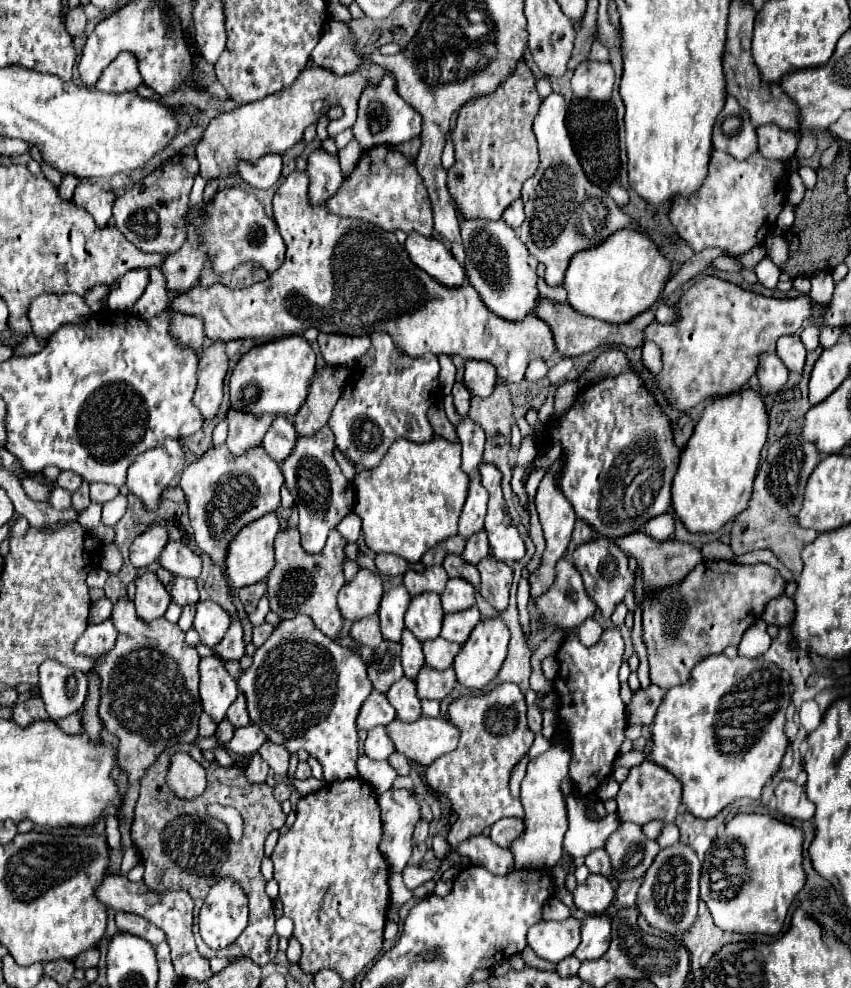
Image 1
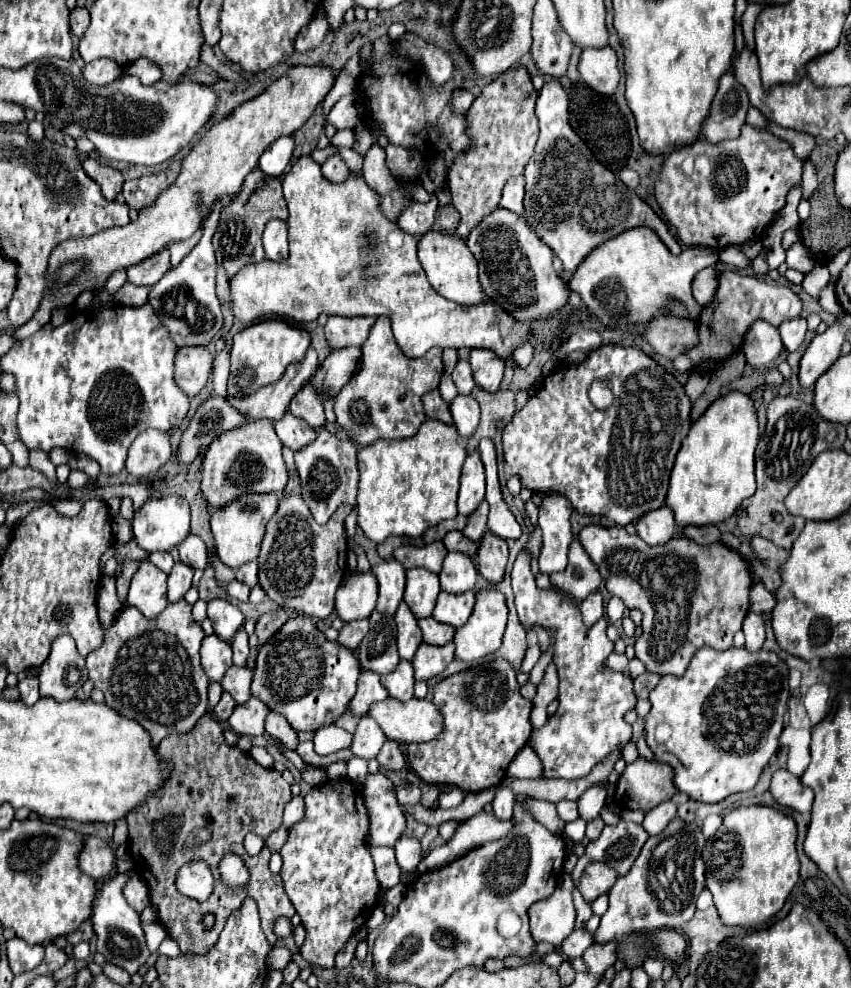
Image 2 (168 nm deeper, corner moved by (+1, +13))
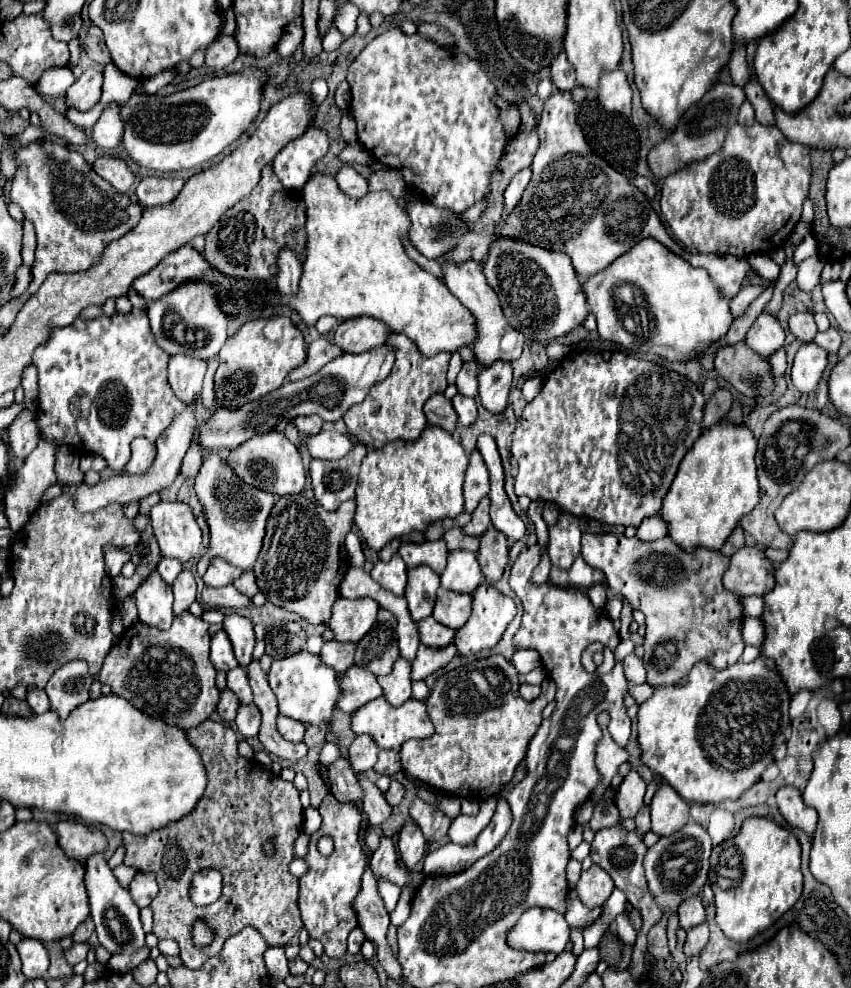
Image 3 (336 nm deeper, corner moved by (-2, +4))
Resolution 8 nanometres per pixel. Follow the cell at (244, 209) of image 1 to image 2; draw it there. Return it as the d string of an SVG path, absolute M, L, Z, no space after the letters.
M271 219L263 233L263 247L267 253L267 259L271 261L283 261L289 255L287 247L287 223Z

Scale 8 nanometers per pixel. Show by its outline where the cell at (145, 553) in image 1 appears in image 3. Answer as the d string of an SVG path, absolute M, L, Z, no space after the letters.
M158 502L150 510L154 538L164 558L176 558L182 564L202 554L202 534L184 502Z

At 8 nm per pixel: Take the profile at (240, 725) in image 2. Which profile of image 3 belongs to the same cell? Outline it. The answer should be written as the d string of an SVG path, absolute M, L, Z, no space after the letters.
M242 704L234 722L244 738L254 738L260 730L260 710L256 708L256 704Z

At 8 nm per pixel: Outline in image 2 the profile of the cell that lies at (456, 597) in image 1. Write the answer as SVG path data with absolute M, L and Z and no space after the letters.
M459 551L447 553L439 577L441 577L441 589L447 593L471 591L477 581L475 561Z

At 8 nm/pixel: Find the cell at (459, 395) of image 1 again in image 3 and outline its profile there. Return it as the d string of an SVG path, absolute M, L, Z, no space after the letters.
M470 360L470 362L464 362L460 374L458 374L458 380L456 380L456 386L458 386L458 392L462 396L470 396L470 398L476 398L478 396L478 382L476 382L476 376L478 376L478 362L476 360Z

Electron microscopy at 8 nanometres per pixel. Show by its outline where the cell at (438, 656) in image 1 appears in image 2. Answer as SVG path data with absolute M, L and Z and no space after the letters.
M433 617L419 619L419 627L423 631L423 641L425 643L433 643L433 645L451 643L453 635L455 635L455 627L451 627L447 623L439 623Z

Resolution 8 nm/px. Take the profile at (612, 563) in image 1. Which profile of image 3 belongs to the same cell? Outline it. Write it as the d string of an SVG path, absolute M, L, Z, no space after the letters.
M584 534L582 536L582 558L604 572L606 584L612 594L622 596L630 602L632 610L642 610L646 616L646 636L644 636L644 666L648 672L650 686L680 684L692 666L700 660L710 662L714 668L726 668L740 660L742 642L742 598L730 592L722 584L722 576L730 564L728 556L716 550L696 548L694 552L682 550L672 538L656 542L642 542L638 538L626 538L624 534Z

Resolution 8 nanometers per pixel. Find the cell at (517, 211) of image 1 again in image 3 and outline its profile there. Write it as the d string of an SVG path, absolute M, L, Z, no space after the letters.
M530 168L520 170L520 172L512 178L512 182L508 184L508 188L506 188L506 192L504 192L504 216L508 216L508 212L512 212L512 208L516 208L516 204L520 202L522 192L526 190L526 186L528 186L528 182L530 182L530 176L532 176Z

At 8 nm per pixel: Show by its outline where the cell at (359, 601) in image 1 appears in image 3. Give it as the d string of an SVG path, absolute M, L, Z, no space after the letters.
M338 598L328 626L340 642L358 642L374 624L380 606L372 598Z

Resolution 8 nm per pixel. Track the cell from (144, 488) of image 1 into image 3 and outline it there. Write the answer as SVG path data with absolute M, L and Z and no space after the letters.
M136 438L132 442L132 458L126 464L126 472L128 474L146 472L152 466L154 458L156 458L156 446L146 438Z

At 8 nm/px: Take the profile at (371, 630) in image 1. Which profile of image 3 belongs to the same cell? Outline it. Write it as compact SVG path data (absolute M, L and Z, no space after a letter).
M326 642L320 656L324 664L330 664L340 676L354 664L354 652L356 652L356 644L354 642Z

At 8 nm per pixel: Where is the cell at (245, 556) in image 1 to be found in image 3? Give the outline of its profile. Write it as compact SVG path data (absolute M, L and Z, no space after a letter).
M218 452L208 454L196 476L196 494L198 494L198 500L204 504L206 522L210 526L208 550L197 564L197 574L200 577L203 576L204 566L214 556L228 560L228 564L236 568L250 570L262 548L262 540L266 534L264 528L272 512L274 496L268 492L260 492L252 486L246 486L246 484L228 484L228 482L240 482L240 480L226 466L226 462L220 458Z

